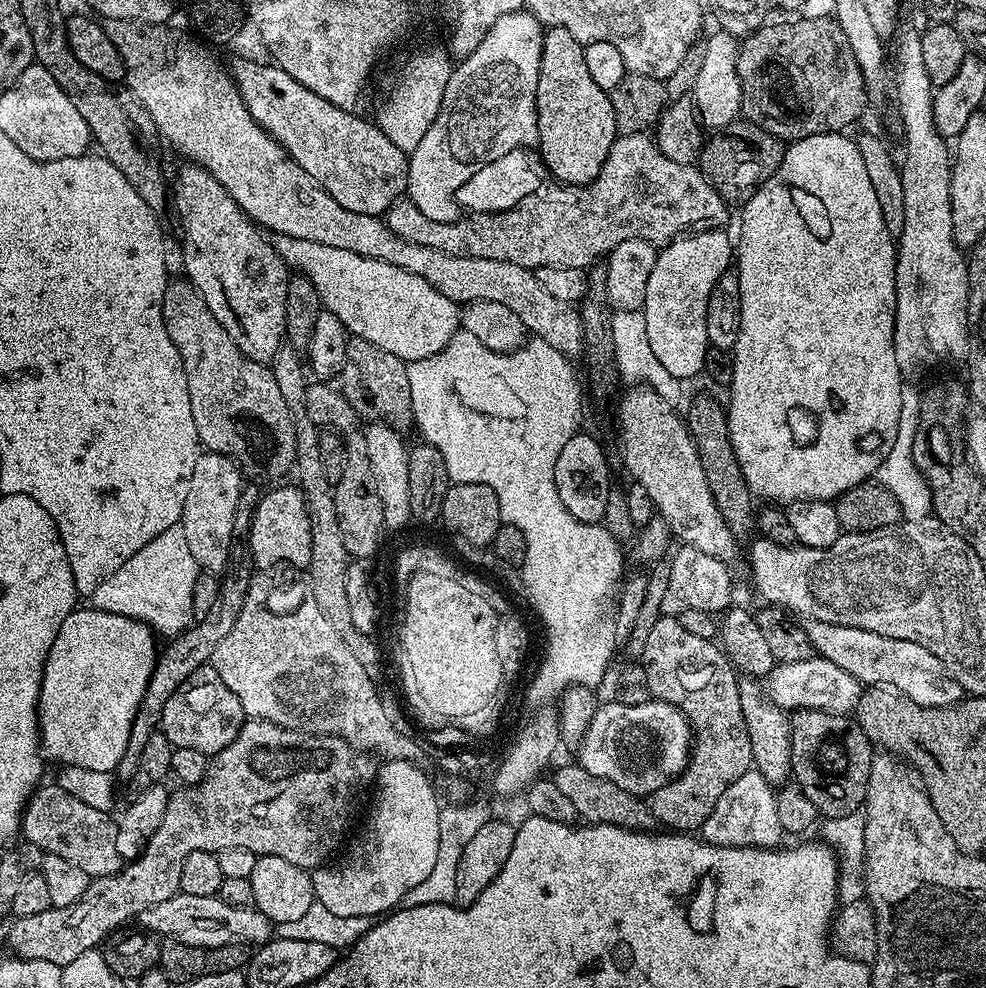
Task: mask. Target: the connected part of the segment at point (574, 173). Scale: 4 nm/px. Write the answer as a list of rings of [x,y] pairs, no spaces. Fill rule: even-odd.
[[[548,28],[544,33],[544,41],[542,42],[542,62],[538,70],[536,117],[538,118],[538,155],[540,159],[543,160],[544,165],[548,167],[548,173],[550,173],[553,178],[560,181],[561,184],[592,184],[598,178],[598,174],[606,162],[606,154],[610,150],[612,143],[616,141],[618,135],[616,123],[614,122],[614,106],[612,105],[611,95],[604,92],[602,86],[598,86],[598,82],[594,82],[594,78],[590,78],[590,70],[586,67],[584,45],[580,43],[578,38],[574,38],[574,34],[570,34],[570,30],[566,30],[565,28]]]

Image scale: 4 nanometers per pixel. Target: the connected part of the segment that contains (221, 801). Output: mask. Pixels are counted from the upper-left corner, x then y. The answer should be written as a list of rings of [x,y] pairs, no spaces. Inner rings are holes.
[[[255,718],[245,719],[244,725],[240,728],[238,738],[226,746],[226,750],[216,753],[211,757],[208,765],[208,775],[202,782],[177,787],[177,792],[173,791],[168,798],[168,805],[162,814],[161,825],[154,831],[152,837],[148,839],[144,851],[136,860],[125,863],[115,876],[98,876],[89,883],[88,895],[83,896],[74,906],[65,908],[47,908],[42,910],[42,914],[30,914],[11,921],[12,929],[8,932],[8,944],[12,947],[11,951],[19,956],[21,960],[41,960],[42,962],[54,962],[61,966],[74,962],[78,954],[86,954],[86,950],[96,948],[101,942],[107,941],[117,930],[123,929],[127,920],[135,921],[150,906],[158,906],[158,902],[166,902],[166,898],[175,896],[180,891],[180,879],[182,878],[182,866],[186,866],[186,858],[194,854],[194,850],[206,850],[207,852],[221,852],[230,846],[246,846],[246,850],[256,853],[257,856],[277,856],[286,858],[286,862],[294,862],[294,866],[315,870],[329,859],[328,856],[340,844],[340,839],[344,836],[344,831],[348,828],[348,823],[352,820],[352,815],[356,812],[356,803],[360,800],[360,795],[364,791],[373,787],[378,771],[378,764],[371,755],[357,751],[356,748],[346,743],[337,736],[317,736],[310,732],[297,732],[295,728],[283,728],[269,720],[257,720]]]

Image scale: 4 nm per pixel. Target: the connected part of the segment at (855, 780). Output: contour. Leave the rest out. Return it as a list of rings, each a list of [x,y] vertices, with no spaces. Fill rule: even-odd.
[[[796,710],[791,713],[792,721],[792,774],[791,779],[814,802],[821,817],[833,820],[851,812],[863,809],[864,799],[870,782],[870,766],[874,755],[874,745],[866,738],[864,731],[851,715],[822,710]]]

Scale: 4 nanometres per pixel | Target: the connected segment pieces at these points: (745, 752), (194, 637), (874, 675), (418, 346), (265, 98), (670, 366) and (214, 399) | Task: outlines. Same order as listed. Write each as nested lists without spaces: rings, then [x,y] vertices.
[[[660,616],[658,622],[650,626],[650,634],[646,634],[642,648],[644,648],[642,663],[646,670],[646,682],[650,682],[652,699],[661,700],[677,708],[688,719],[691,731],[696,735],[687,766],[673,780],[666,782],[666,786],[651,792],[646,797],[646,803],[657,825],[674,832],[692,834],[702,827],[706,818],[710,818],[726,786],[734,786],[734,782],[738,782],[742,774],[753,771],[750,738],[743,734],[724,736],[735,728],[737,731],[744,727],[742,706],[738,702],[740,680],[736,669],[728,661],[723,648],[716,640],[697,638],[696,635],[688,633],[682,627],[680,619],[675,616]]]
[[[244,542],[233,543],[232,551],[228,553],[228,565],[224,567],[219,577],[220,593],[215,610],[203,622],[193,623],[179,635],[171,637],[165,648],[163,645],[162,653],[156,657],[156,665],[148,680],[148,689],[142,698],[140,709],[137,710],[134,722],[130,726],[130,738],[126,742],[126,750],[116,767],[115,775],[121,781],[131,781],[134,770],[138,770],[142,750],[146,747],[150,734],[158,731],[162,710],[170,694],[174,694],[174,690],[178,690],[178,686],[182,686],[182,682],[186,682],[190,674],[194,674],[194,670],[205,667],[211,661],[214,650],[218,650],[222,638],[226,638],[226,634],[230,634],[231,628],[234,627],[234,622],[238,622],[238,614],[242,614],[242,606],[246,606],[246,594],[250,590],[250,582],[257,572],[249,545]]]
[[[810,620],[804,624],[815,655],[824,656],[834,666],[846,670],[864,686],[879,686],[900,692],[919,705],[941,708],[950,704],[959,704],[965,699],[964,687],[946,670],[946,666],[918,642],[906,642],[902,638],[886,638],[870,630],[854,626],[838,626],[830,622]]]
[[[273,235],[271,242],[288,267],[302,273],[311,281],[318,290],[323,309],[338,318],[353,337],[387,350],[400,360],[412,363],[432,357],[449,344],[450,338],[459,329],[459,305],[435,290],[424,278],[410,274],[401,267],[391,266],[380,259],[366,258],[352,250],[341,250],[336,246],[291,238],[290,235]]]
[[[236,60],[230,67],[230,75],[254,122],[268,131],[268,135],[288,151],[288,156],[328,191],[338,206],[346,206],[346,210],[354,210],[354,214],[383,217],[388,208],[407,193],[409,153],[394,146],[371,119],[363,120],[356,112],[347,112],[334,106],[334,102],[326,102],[326,98],[318,98],[314,90],[306,90],[306,86],[294,82],[286,70],[271,62],[259,64],[256,60]]]
[[[709,230],[706,232],[693,232],[691,234],[681,234],[676,239],[671,240],[668,244],[663,245],[657,251],[656,261],[654,262],[654,271],[650,273],[650,282],[646,286],[646,302],[643,306],[644,317],[646,318],[646,338],[650,338],[650,350],[654,350],[654,358],[658,358],[658,362],[662,362],[662,367],[666,370],[666,374],[670,374],[677,382],[684,382],[691,376],[700,376],[704,371],[704,359],[707,350],[710,347],[706,338],[706,314],[708,313],[708,303],[710,302],[710,294],[714,290],[714,286],[718,282],[718,278],[722,278],[722,274],[729,271],[734,264],[734,240],[727,236],[724,230]]]
[[[173,279],[164,295],[164,304],[160,312],[164,316],[164,325],[170,334],[170,342],[182,358],[186,382],[190,390],[190,414],[194,414],[194,426],[198,430],[201,445],[209,452],[229,456],[249,477],[265,476],[268,482],[276,482],[279,476],[293,471],[296,462],[295,426],[290,407],[278,390],[275,376],[268,364],[259,364],[250,359],[226,334],[222,322],[210,314],[206,302],[199,290],[187,279]]]

